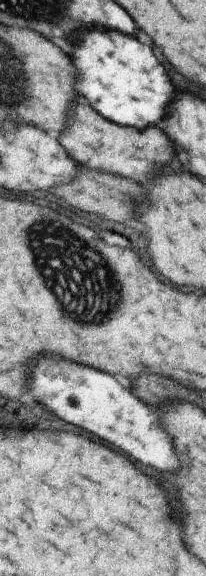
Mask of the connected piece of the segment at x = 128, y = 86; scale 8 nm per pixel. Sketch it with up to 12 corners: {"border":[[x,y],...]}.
{"border":[[85,30],[74,92],[109,122],[141,130],[175,90],[149,46]]}

